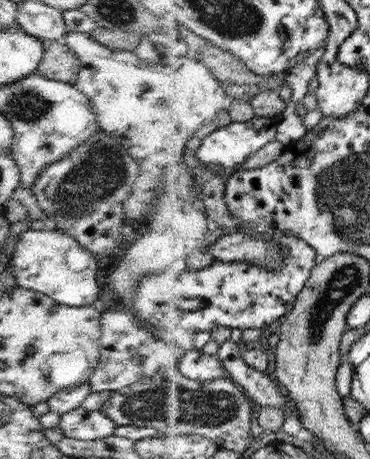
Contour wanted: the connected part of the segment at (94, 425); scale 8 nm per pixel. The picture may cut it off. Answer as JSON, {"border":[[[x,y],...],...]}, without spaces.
{"border":[[[82,406],[60,416],[60,429],[68,438],[94,441],[114,435],[117,425],[100,410],[88,411]]]}

